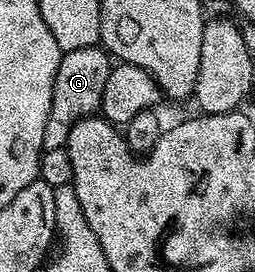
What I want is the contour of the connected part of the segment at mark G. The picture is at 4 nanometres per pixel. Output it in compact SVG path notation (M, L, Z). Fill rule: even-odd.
M101 45L76 48L63 53L52 92L52 108L48 108L48 124L44 124L43 151L65 147L68 132L81 118L97 115L102 108L104 84L112 69L112 58Z

